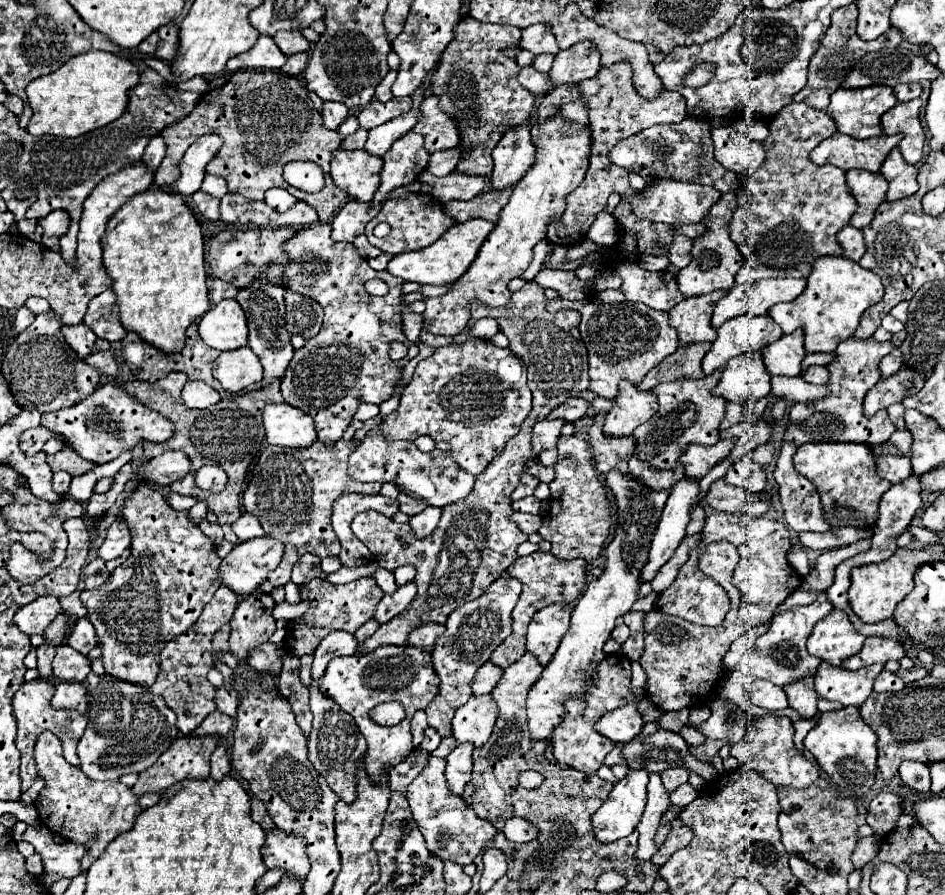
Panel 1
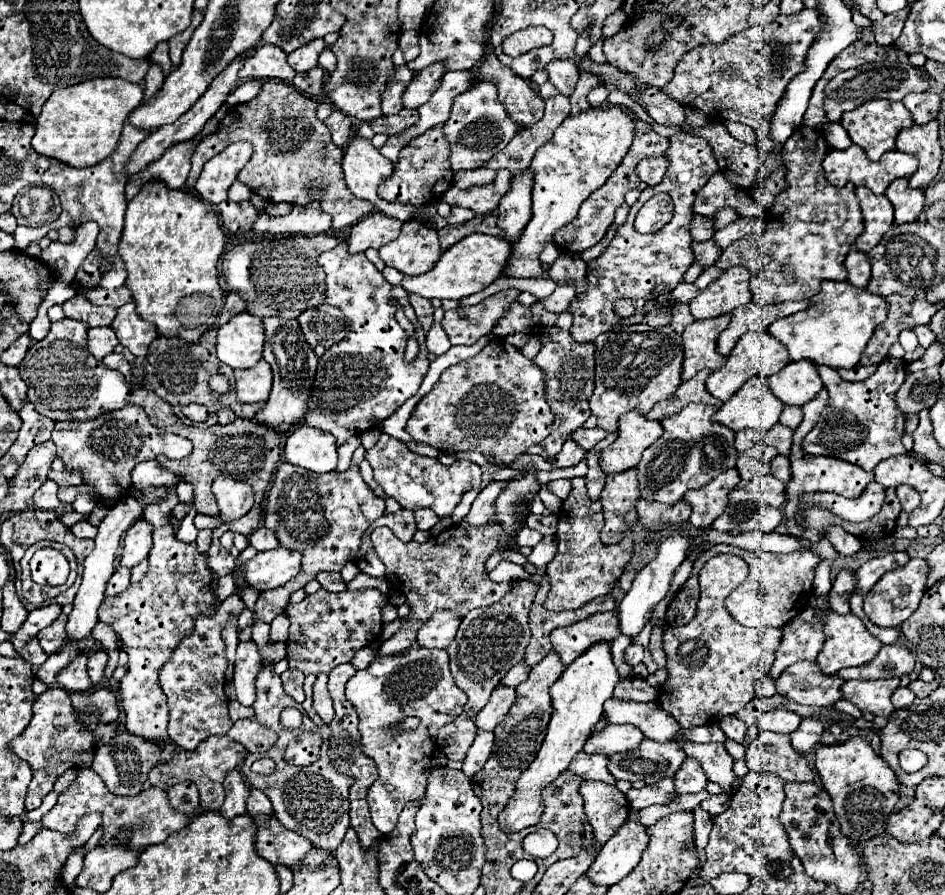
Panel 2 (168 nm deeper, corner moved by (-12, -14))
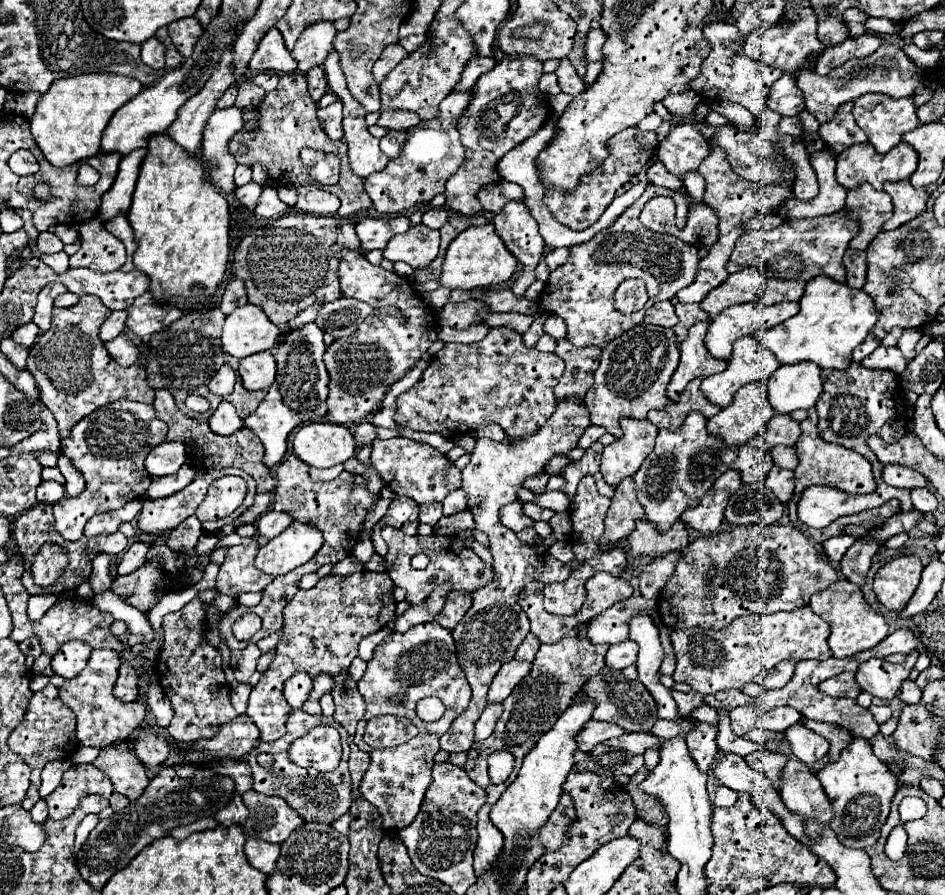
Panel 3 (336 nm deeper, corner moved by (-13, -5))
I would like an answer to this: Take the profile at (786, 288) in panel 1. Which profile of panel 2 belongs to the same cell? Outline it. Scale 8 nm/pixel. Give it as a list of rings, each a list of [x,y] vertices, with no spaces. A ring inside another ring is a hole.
[[[788,300],[788,302],[780,302],[780,304],[766,304],[766,306],[750,302],[746,306],[736,308],[732,312],[732,322],[718,336],[718,352],[728,356],[744,332],[750,332],[750,330],[768,332],[768,326],[774,320],[796,314],[800,310],[806,310],[808,306],[810,306],[810,300]]]

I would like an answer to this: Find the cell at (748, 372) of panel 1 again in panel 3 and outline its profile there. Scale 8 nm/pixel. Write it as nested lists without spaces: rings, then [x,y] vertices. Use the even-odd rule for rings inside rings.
[[[757,381],[757,383],[749,383],[747,387],[741,387],[733,399],[733,403],[725,409],[721,409],[715,417],[711,417],[707,421],[707,429],[711,431],[711,435],[723,439],[723,443],[727,447],[743,447],[751,437],[755,437],[757,433],[761,433],[763,429],[767,429],[767,423],[773,419],[775,411],[767,399],[765,393],[765,381]]]

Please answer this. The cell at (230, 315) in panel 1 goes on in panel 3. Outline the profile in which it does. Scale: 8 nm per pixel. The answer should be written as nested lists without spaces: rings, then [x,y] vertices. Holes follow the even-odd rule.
[[[247,303],[225,319],[221,341],[225,353],[243,359],[271,349],[277,343],[277,335],[279,327],[267,319],[261,307]]]

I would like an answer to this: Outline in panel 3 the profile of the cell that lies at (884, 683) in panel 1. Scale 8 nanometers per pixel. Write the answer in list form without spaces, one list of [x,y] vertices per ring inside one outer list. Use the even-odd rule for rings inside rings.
[[[907,679],[907,681],[901,685],[897,697],[899,697],[903,703],[907,703],[907,705],[917,705],[917,703],[921,701],[921,689],[915,685],[915,681]]]

